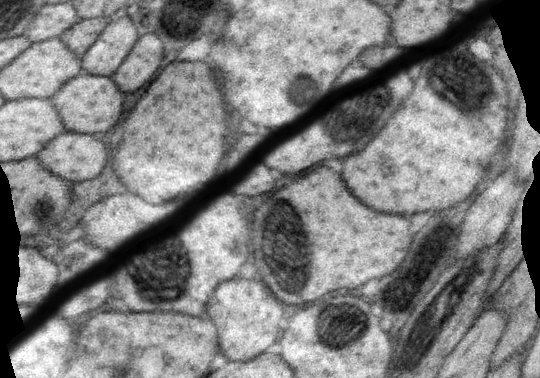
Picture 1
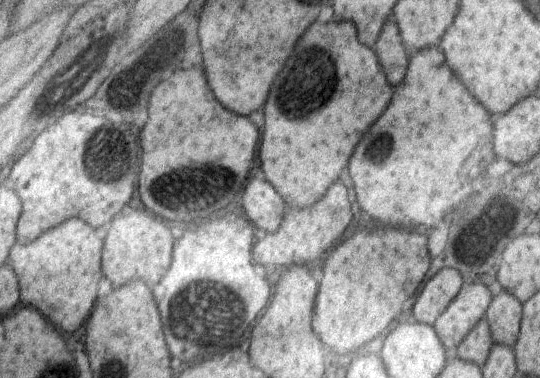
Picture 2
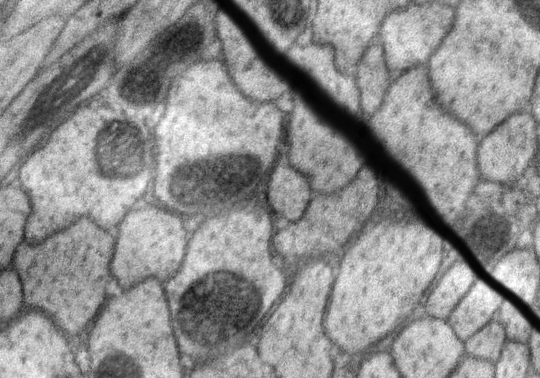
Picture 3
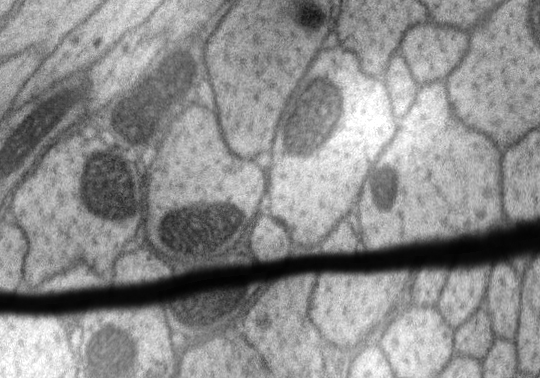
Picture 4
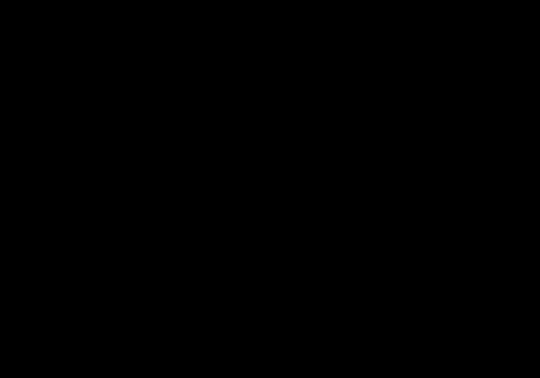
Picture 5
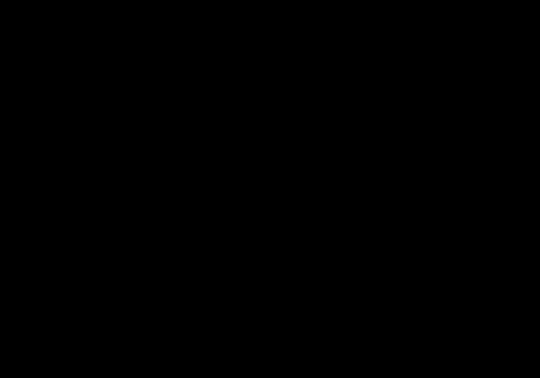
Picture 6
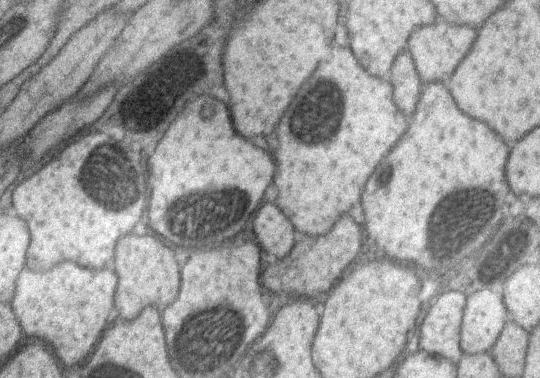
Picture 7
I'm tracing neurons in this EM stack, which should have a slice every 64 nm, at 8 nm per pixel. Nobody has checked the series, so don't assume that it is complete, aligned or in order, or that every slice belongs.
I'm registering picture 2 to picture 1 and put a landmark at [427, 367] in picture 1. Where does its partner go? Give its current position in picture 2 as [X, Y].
[45, 78]

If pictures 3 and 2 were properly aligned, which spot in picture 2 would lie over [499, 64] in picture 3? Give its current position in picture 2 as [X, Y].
[508, 56]

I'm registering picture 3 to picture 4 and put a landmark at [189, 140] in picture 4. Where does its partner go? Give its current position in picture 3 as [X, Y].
[202, 95]

